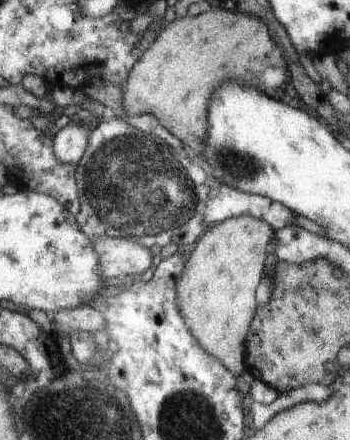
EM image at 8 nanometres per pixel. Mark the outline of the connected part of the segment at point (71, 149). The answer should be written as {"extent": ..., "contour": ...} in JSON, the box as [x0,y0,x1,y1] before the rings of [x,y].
{"extent":[52,121,90,165],"contour":[[[70,121],[52,138],[55,158],[62,163],[76,165],[85,150],[90,130],[77,121]]]}

